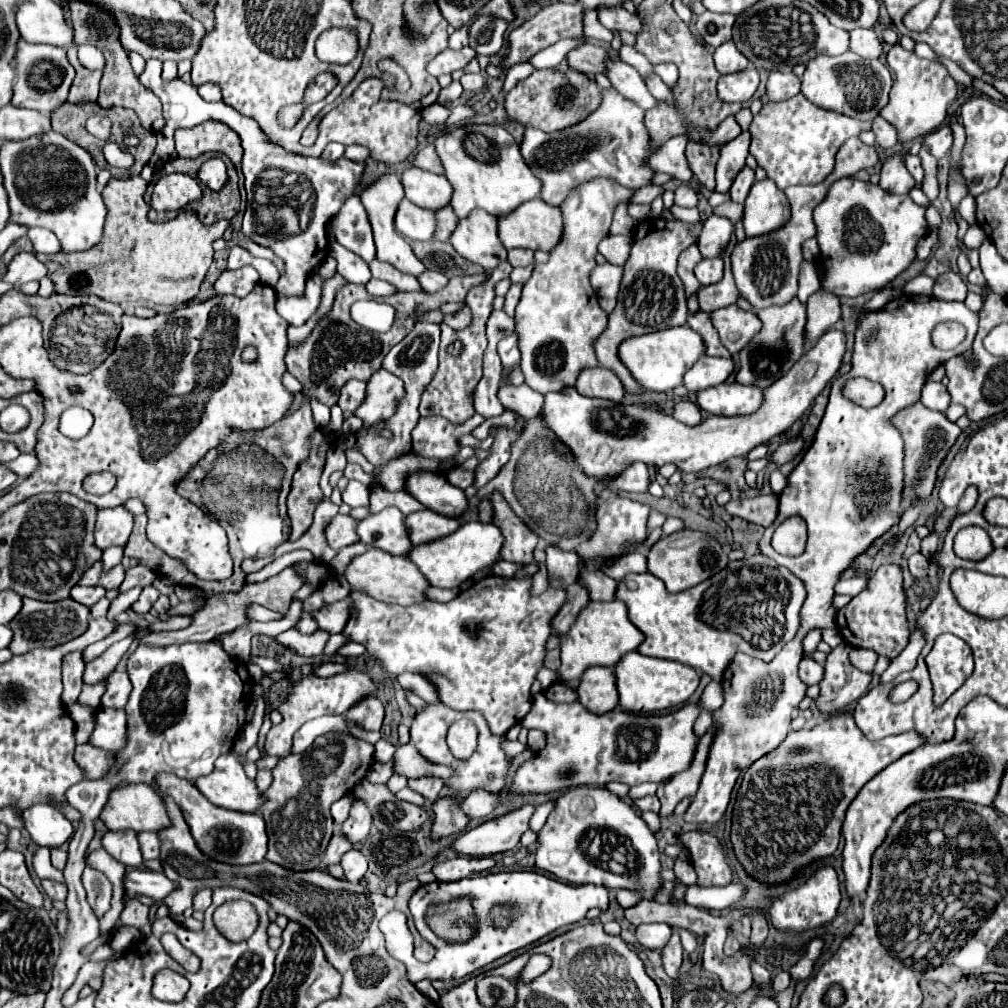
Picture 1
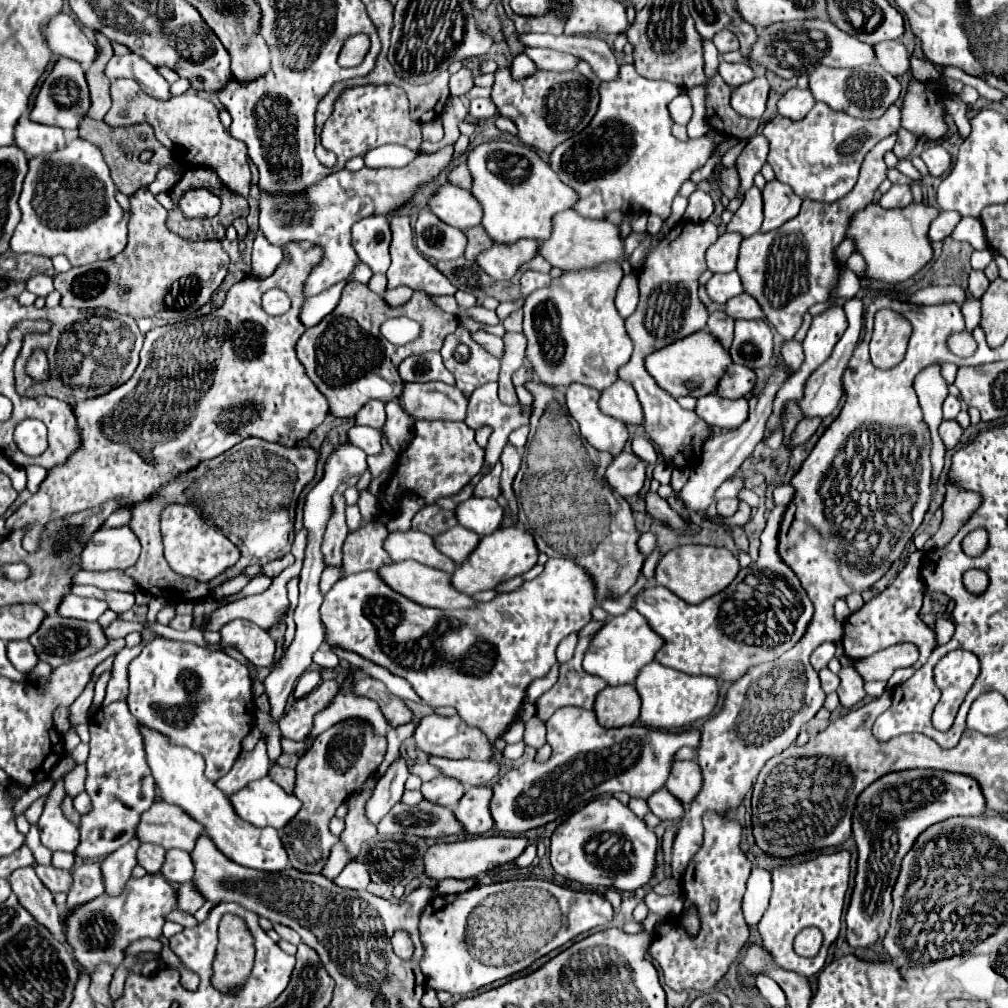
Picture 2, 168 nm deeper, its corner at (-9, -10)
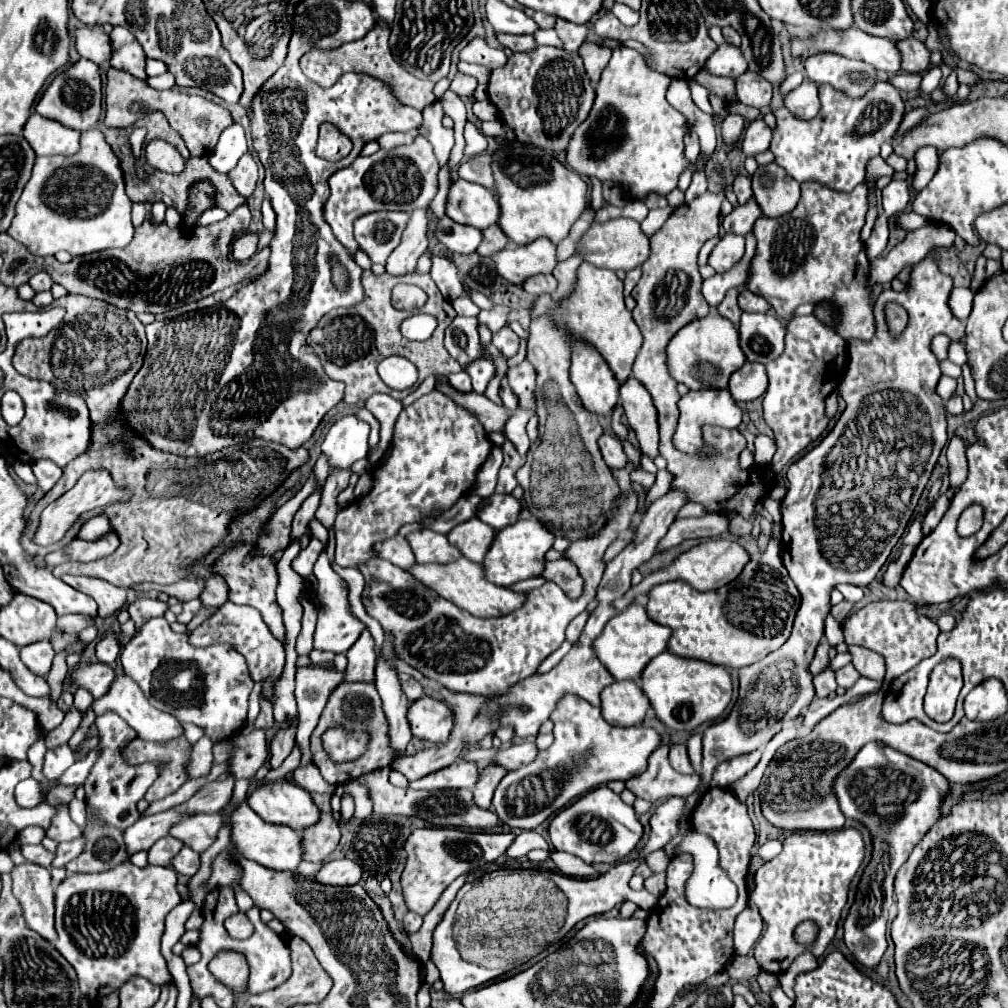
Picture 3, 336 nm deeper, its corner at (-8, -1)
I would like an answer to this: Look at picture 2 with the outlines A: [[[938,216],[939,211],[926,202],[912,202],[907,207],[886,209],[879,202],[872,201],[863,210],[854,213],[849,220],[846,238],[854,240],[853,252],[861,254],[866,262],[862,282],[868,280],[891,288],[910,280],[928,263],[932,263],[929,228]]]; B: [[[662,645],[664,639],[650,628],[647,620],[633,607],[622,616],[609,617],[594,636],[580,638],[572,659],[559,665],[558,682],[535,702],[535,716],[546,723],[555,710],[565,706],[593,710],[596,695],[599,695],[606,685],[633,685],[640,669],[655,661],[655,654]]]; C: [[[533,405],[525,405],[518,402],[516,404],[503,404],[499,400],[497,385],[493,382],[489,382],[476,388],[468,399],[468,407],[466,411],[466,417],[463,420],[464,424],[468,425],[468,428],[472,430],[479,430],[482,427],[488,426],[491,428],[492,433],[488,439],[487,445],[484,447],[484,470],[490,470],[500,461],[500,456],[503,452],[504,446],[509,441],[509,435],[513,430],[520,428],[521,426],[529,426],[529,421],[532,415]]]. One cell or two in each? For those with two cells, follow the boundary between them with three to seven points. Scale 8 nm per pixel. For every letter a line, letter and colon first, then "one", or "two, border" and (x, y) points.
A: one
B: two, border (591, 637), (583, 653), (582, 668), (592, 675), (601, 677), (607, 684)
C: one

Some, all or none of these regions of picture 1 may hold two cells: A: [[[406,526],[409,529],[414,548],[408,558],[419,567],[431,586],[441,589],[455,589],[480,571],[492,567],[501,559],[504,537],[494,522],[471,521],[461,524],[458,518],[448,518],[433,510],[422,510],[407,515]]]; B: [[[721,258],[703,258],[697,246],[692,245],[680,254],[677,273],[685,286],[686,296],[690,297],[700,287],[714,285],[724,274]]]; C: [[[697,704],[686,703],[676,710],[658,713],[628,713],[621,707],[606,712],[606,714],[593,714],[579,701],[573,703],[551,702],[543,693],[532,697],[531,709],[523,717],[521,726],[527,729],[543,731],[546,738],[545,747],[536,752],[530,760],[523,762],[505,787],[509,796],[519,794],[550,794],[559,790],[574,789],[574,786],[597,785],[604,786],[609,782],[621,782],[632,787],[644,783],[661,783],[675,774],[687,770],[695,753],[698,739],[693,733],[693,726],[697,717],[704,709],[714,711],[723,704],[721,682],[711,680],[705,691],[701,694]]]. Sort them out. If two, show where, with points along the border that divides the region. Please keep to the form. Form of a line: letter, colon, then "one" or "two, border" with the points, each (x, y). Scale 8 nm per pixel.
A: two, border (461, 524), (455, 531), (444, 537), (414, 546)
B: two, border (702, 257), (693, 269), (696, 279), (702, 285)
C: one

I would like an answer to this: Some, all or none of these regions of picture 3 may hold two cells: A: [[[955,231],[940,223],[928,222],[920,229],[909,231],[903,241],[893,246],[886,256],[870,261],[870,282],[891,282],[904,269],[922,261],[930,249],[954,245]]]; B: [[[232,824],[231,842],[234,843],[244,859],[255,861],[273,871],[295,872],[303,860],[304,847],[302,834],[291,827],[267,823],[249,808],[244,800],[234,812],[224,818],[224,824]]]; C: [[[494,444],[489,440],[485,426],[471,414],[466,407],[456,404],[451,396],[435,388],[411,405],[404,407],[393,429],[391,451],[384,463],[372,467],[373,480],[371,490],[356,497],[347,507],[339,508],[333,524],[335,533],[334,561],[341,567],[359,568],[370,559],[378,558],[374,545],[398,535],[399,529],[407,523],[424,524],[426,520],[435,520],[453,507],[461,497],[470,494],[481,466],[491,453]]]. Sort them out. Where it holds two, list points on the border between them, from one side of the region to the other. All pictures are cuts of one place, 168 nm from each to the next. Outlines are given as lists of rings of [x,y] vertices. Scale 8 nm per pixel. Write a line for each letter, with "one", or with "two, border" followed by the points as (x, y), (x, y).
A: one
B: one
C: one

